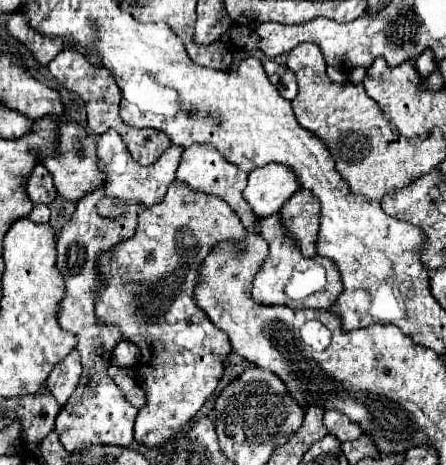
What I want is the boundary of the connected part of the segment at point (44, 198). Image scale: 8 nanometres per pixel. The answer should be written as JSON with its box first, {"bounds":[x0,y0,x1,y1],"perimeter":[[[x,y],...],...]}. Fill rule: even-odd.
{"bounds":[25,163,55,205],"perimeter":[[[37,163],[31,171],[31,175],[27,177],[25,191],[33,203],[47,203],[49,205],[55,199],[55,187],[51,181],[51,175],[47,175],[47,169],[41,163]]]}

